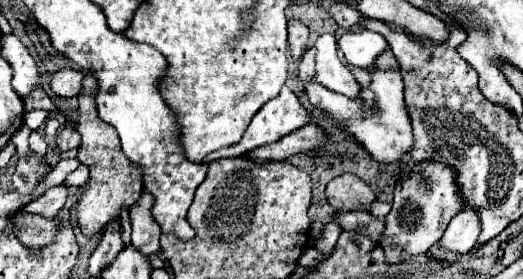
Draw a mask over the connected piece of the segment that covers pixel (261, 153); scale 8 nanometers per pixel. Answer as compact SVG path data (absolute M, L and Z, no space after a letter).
M306 124L306 126L286 134L284 138L280 138L274 144L266 144L266 146L258 146L258 148L250 150L246 154L246 158L252 162L258 162L258 164L260 162L282 162L292 154L308 152L308 150L316 148L322 140L324 140L322 128L318 128L314 124Z

